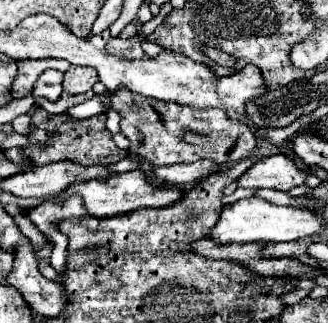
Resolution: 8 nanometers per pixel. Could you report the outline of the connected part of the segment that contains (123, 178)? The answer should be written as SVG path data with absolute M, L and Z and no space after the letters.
M134 169L134 171L110 175L106 179L92 179L92 181L86 181L86 183L74 183L68 189L64 189L58 195L58 199L66 201L72 195L80 195L82 197L88 215L92 215L92 217L114 217L114 215L124 215L124 213L130 213L130 211L136 211L136 209L144 209L144 207L166 207L166 205L172 205L172 203L176 203L182 197L182 191L176 189L176 187L166 189L166 187L160 187L156 183L150 183L140 169Z

